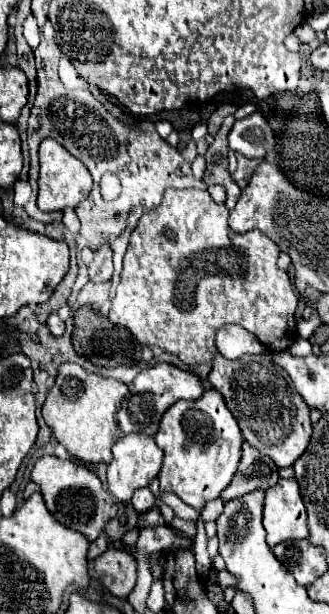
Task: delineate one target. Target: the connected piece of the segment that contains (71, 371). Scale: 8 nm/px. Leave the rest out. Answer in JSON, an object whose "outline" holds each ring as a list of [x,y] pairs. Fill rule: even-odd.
{"outline":[[[66,362],[60,366],[54,386],[50,388],[46,402],[42,406],[42,416],[52,428],[54,438],[68,450],[70,456],[86,462],[110,462],[112,444],[120,438],[120,426],[116,422],[116,412],[122,398],[128,394],[128,386],[114,378],[102,378],[84,370],[78,364]]]}

